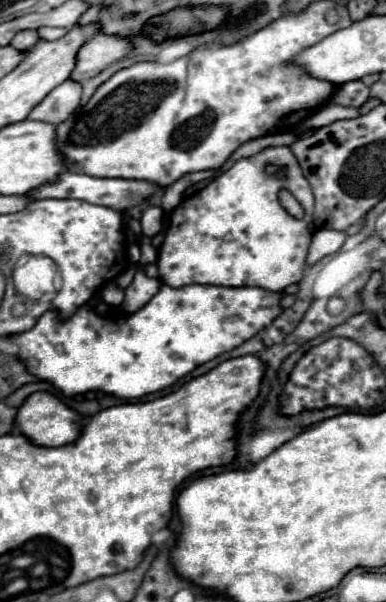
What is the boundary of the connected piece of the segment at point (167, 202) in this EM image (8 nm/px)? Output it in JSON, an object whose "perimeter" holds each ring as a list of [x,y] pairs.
{"perimeter":[[[216,171],[190,173],[188,177],[182,177],[180,181],[176,181],[176,183],[172,183],[172,185],[168,185],[168,187],[164,189],[164,197],[162,197],[162,207],[164,207],[164,211],[172,211],[172,209],[180,203],[184,189],[188,189],[190,185],[196,185],[196,183],[198,183],[198,181],[202,181],[202,179],[210,179],[214,173],[216,173]]]}

